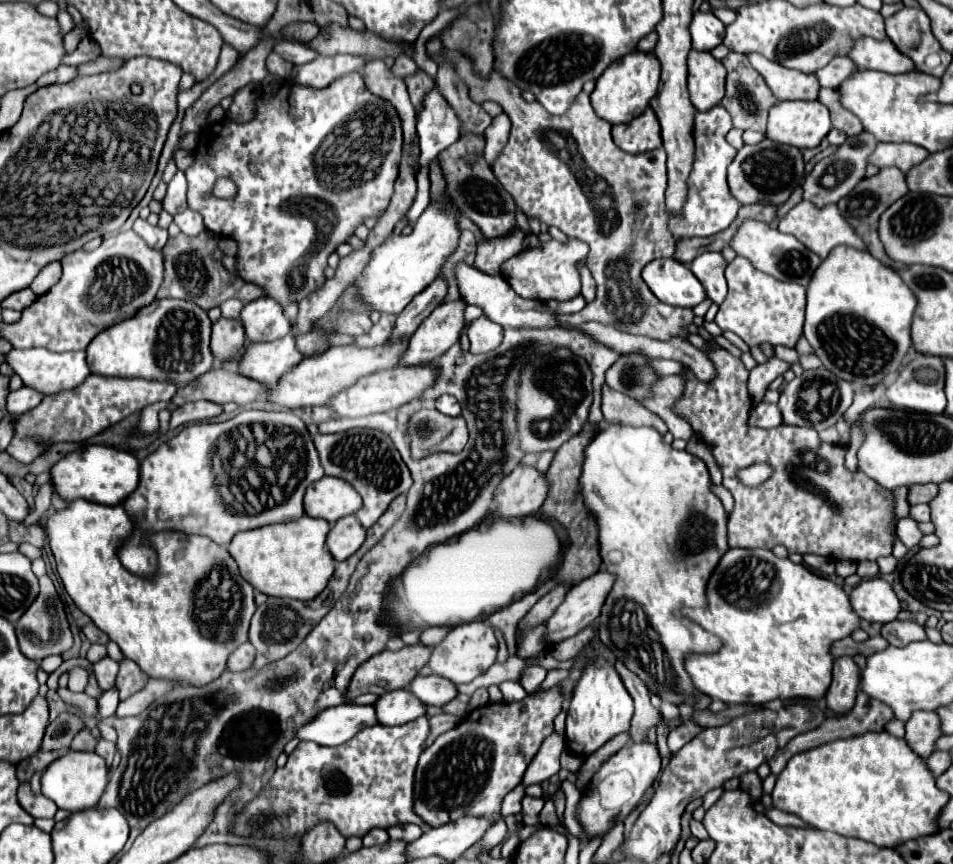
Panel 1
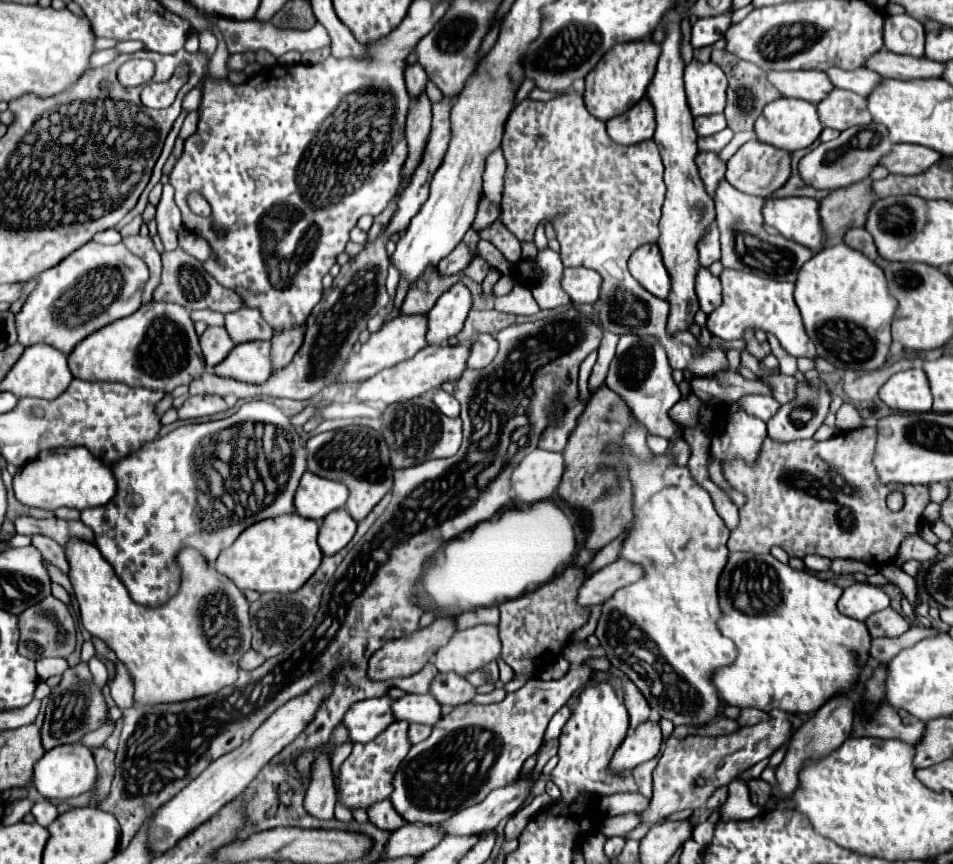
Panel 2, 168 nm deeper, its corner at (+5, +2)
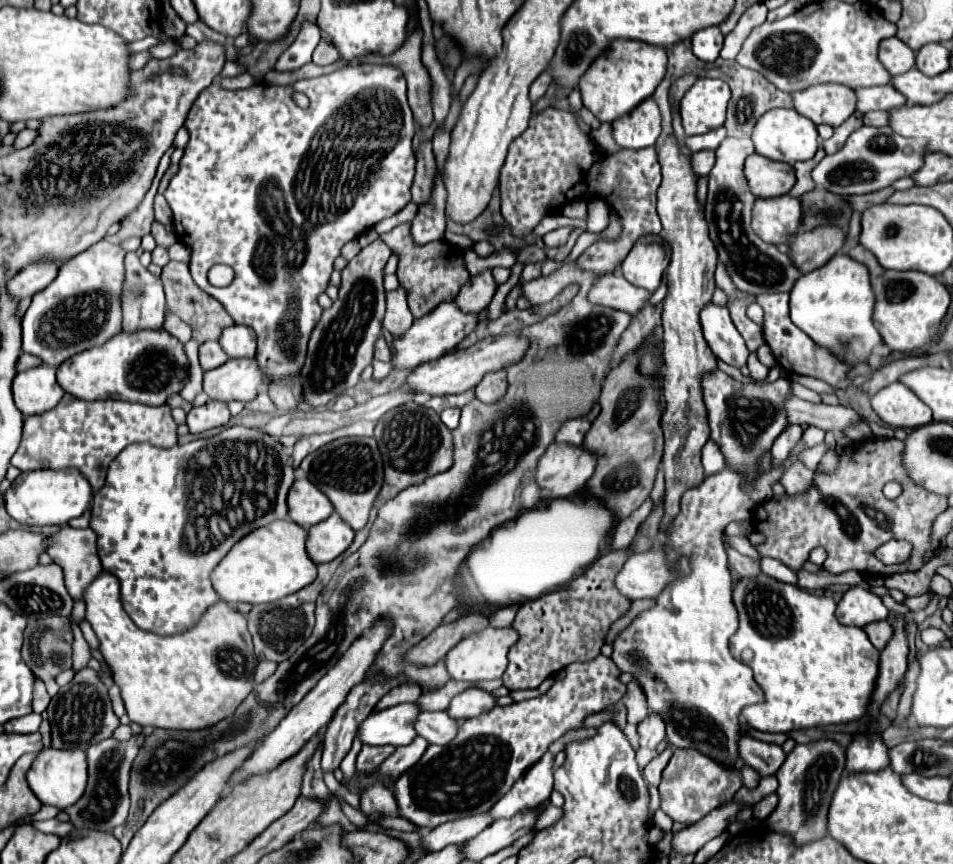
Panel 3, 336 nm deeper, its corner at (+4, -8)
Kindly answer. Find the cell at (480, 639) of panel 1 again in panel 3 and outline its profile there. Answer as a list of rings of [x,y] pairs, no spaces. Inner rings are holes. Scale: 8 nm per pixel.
[[[485,628],[477,634],[467,636],[465,640],[461,640],[445,658],[447,664],[447,672],[453,680],[495,680],[501,678],[503,672],[507,670],[507,654],[509,650],[517,644],[519,634],[513,628]]]

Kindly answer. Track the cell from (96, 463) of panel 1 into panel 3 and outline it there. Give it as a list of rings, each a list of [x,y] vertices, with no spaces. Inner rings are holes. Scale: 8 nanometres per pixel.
[[[35,470],[21,472],[11,488],[5,492],[5,508],[7,514],[25,526],[63,526],[71,518],[81,516],[91,504],[93,492],[87,480],[77,470]]]

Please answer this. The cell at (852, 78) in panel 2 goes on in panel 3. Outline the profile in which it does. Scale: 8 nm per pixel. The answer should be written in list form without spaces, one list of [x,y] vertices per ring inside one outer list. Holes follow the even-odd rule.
[[[871,86],[871,88],[857,88],[857,112],[865,114],[869,110],[895,110],[907,104],[907,98],[893,88],[887,86]]]

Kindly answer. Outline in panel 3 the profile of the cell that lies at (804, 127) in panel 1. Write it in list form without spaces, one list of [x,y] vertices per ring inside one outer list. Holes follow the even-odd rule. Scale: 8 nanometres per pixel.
[[[779,108],[779,110],[765,112],[753,128],[755,152],[765,158],[771,158],[777,162],[789,162],[789,164],[795,164],[799,160],[811,160],[817,152],[817,136],[819,136],[817,126],[809,118],[795,112],[793,108],[791,110]]]

